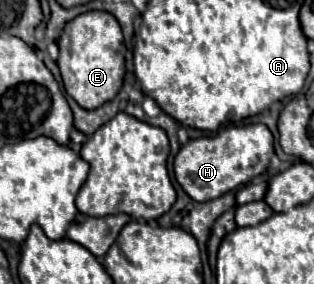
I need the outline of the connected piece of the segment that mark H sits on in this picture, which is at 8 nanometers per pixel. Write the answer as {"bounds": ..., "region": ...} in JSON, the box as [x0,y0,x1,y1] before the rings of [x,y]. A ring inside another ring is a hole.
{"bounds":[174,124,274,202],"region":[[[264,124],[226,126],[212,136],[188,140],[174,158],[174,174],[178,184],[186,190],[190,198],[194,198],[196,202],[206,202],[260,176],[266,170],[272,152],[274,152],[274,138],[268,126]]]}

